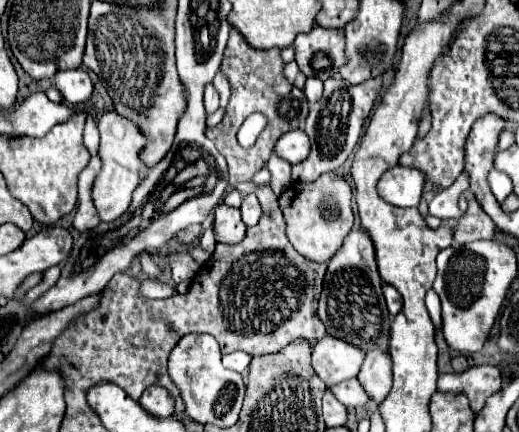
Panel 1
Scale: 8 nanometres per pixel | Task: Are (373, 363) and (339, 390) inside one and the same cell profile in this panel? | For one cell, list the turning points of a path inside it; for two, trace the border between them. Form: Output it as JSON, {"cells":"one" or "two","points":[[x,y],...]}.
{"cells":"two","points":[[357,378],[360,382],[360,385],[364,388],[364,391],[367,392],[368,397],[371,399],[371,403]]}

